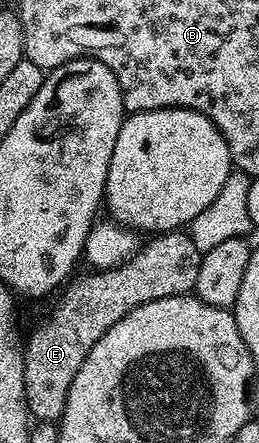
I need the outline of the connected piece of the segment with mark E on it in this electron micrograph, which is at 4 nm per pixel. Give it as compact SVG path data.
M187 231L162 232L149 240L152 241L141 243L137 252L117 268L92 270L81 280L73 279L59 293L60 301L53 306L52 313L29 334L28 345L25 343L22 351L26 406L33 421L56 422L64 415L66 394L70 382L74 382L74 374L78 374L78 366L86 362L86 354L90 354L94 342L114 322L126 318L130 310L146 302L182 296L195 289L202 254Z

